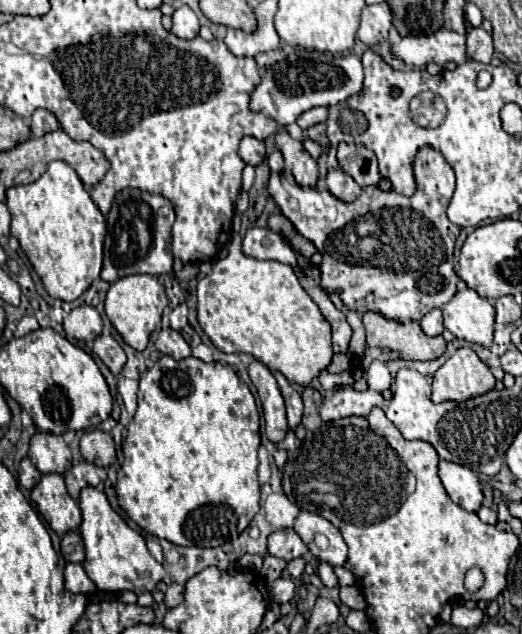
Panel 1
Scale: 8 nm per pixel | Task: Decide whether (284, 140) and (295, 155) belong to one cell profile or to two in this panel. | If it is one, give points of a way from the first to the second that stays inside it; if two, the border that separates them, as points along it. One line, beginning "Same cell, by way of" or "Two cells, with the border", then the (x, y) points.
Same cell, by way of (290, 146)

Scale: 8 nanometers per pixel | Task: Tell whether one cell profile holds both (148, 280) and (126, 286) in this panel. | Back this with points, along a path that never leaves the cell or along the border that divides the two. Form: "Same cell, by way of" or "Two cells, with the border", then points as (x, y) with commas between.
Same cell, by way of (137, 285)

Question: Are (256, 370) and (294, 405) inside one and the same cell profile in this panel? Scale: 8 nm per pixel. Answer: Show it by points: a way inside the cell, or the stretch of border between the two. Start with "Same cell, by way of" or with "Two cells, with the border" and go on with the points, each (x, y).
Two cells, with the border (272, 372), (281, 390), (281, 395), (283, 395), (290, 430)

